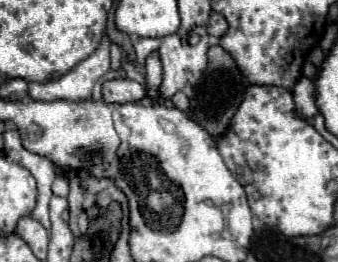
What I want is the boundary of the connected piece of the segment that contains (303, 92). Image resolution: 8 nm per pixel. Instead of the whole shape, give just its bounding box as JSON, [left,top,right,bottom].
[293,79,319,121]

